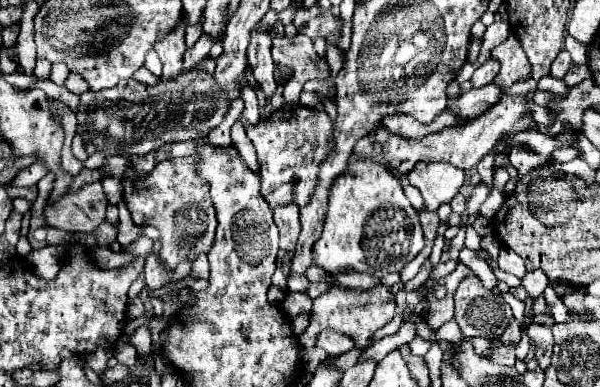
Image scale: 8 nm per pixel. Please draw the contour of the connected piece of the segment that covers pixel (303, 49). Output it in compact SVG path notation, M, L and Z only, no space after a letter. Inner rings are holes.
M271 32L273 36L273 60L275 64L283 66L289 64L295 72L291 80L285 84L283 98L287 102L297 102L299 100L299 82L307 80L317 80L317 82L329 82L331 78L331 68L325 58L321 58L315 48L311 38L297 34L297 38L291 42L285 36L279 38Z

